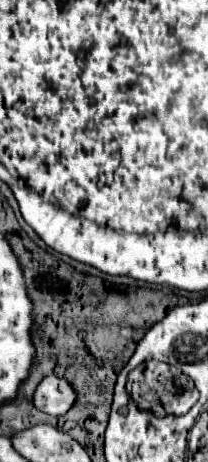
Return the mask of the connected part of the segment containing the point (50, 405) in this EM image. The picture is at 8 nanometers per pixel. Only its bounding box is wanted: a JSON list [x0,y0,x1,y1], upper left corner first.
[33,376,77,416]

